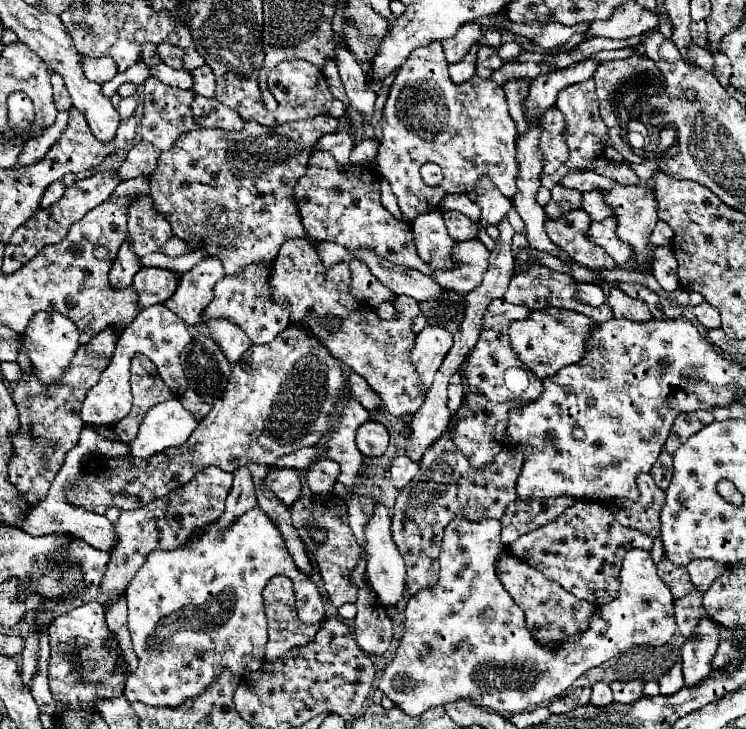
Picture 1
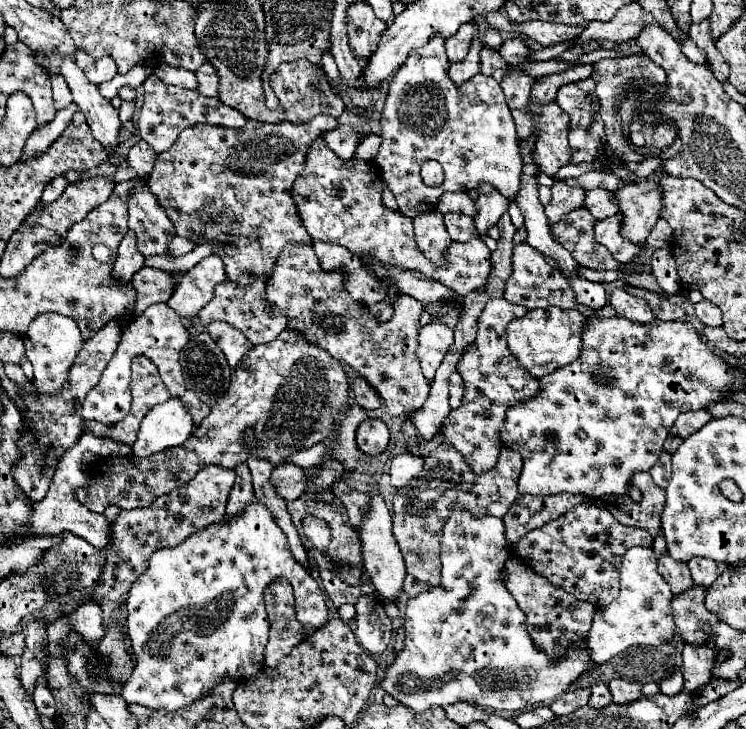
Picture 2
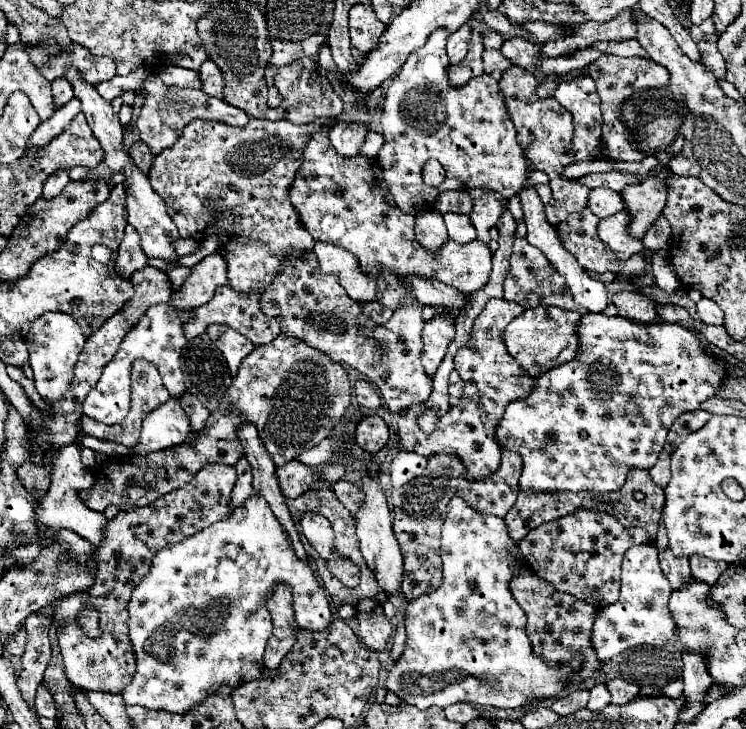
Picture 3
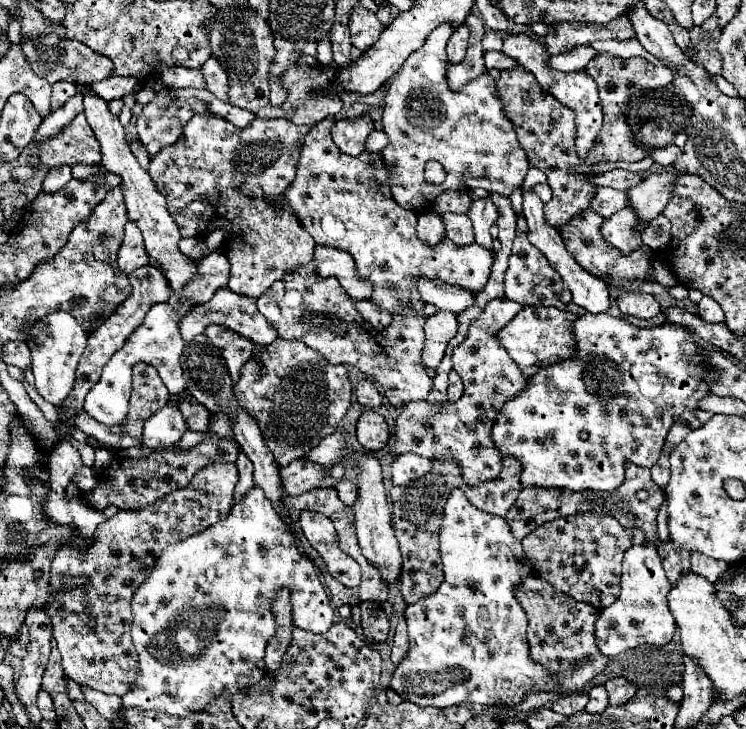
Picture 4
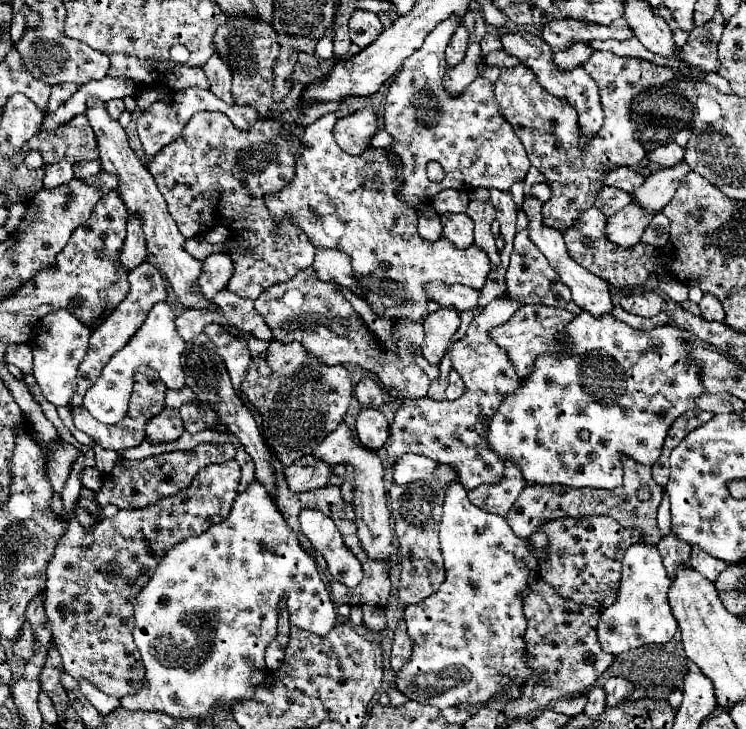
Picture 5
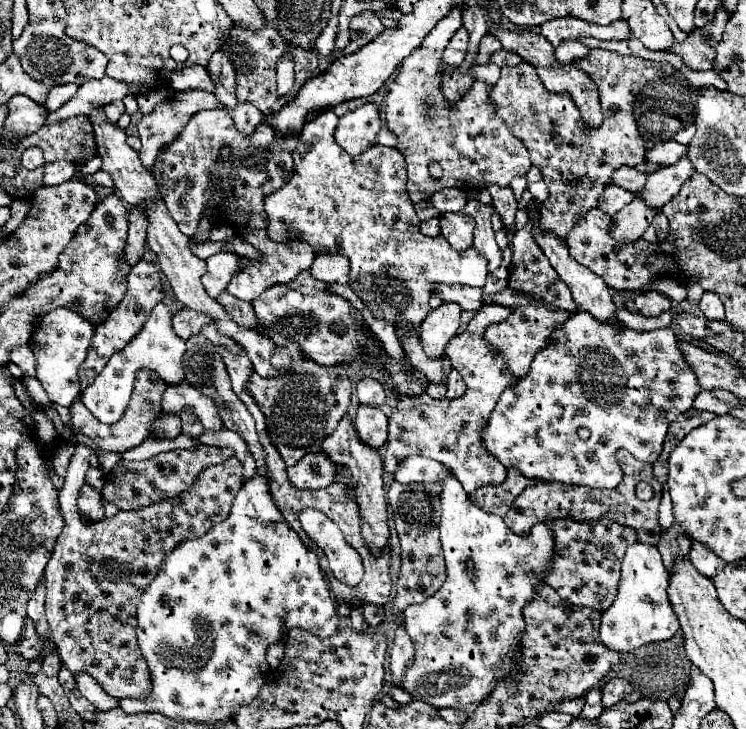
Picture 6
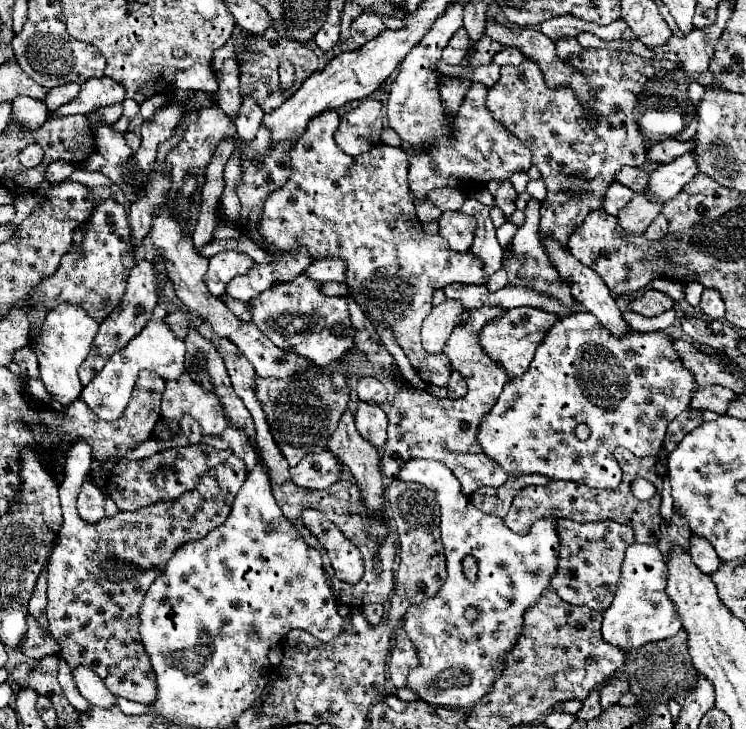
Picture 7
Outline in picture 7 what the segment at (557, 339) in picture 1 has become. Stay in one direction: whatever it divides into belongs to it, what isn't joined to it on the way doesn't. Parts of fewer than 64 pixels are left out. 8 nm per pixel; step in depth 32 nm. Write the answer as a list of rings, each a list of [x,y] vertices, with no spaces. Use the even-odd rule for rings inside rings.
[[[514,308],[514,310],[506,310],[504,316],[494,318],[492,322],[488,322],[480,334],[480,346],[486,352],[488,358],[492,358],[494,362],[498,362],[498,366],[506,372],[506,376],[516,378],[522,376],[538,348],[538,344],[542,342],[542,338],[546,336],[546,330],[558,322],[558,314],[550,314],[544,310],[534,310],[534,308]]]

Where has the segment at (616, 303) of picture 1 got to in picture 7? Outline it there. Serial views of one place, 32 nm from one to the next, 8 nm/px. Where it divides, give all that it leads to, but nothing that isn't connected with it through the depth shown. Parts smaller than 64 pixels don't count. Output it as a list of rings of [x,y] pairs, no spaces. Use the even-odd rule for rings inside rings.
[[[646,290],[644,296],[636,298],[630,308],[638,314],[644,314],[644,316],[660,316],[664,310],[670,310],[674,308],[674,300],[664,294],[664,292],[658,292],[658,290]]]

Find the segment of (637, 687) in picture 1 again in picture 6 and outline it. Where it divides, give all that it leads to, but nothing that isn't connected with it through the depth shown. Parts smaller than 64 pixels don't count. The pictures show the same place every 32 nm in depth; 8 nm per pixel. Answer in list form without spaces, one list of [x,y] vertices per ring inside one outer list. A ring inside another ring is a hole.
[[[612,678],[612,680],[608,680],[602,686],[602,706],[604,708],[614,706],[614,704],[618,704],[630,692],[632,692],[632,686],[630,686],[628,680],[624,680],[624,678]]]

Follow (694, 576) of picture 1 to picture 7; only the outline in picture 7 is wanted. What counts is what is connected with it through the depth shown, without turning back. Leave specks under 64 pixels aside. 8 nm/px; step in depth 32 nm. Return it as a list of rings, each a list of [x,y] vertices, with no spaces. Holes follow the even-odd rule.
[[[692,534],[690,536],[690,548],[688,554],[692,556],[692,562],[706,574],[712,574],[714,570],[718,570],[718,566],[722,564],[722,560],[718,558],[714,546],[710,546],[710,542],[704,536]]]

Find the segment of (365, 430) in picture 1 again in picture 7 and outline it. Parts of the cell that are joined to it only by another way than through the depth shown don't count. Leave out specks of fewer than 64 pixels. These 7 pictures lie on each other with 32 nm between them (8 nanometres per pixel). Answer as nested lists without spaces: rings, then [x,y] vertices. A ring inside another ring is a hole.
[[[360,400],[358,410],[356,410],[356,426],[358,426],[360,434],[366,440],[370,440],[376,448],[384,446],[388,418],[378,404],[370,404],[370,402]]]

